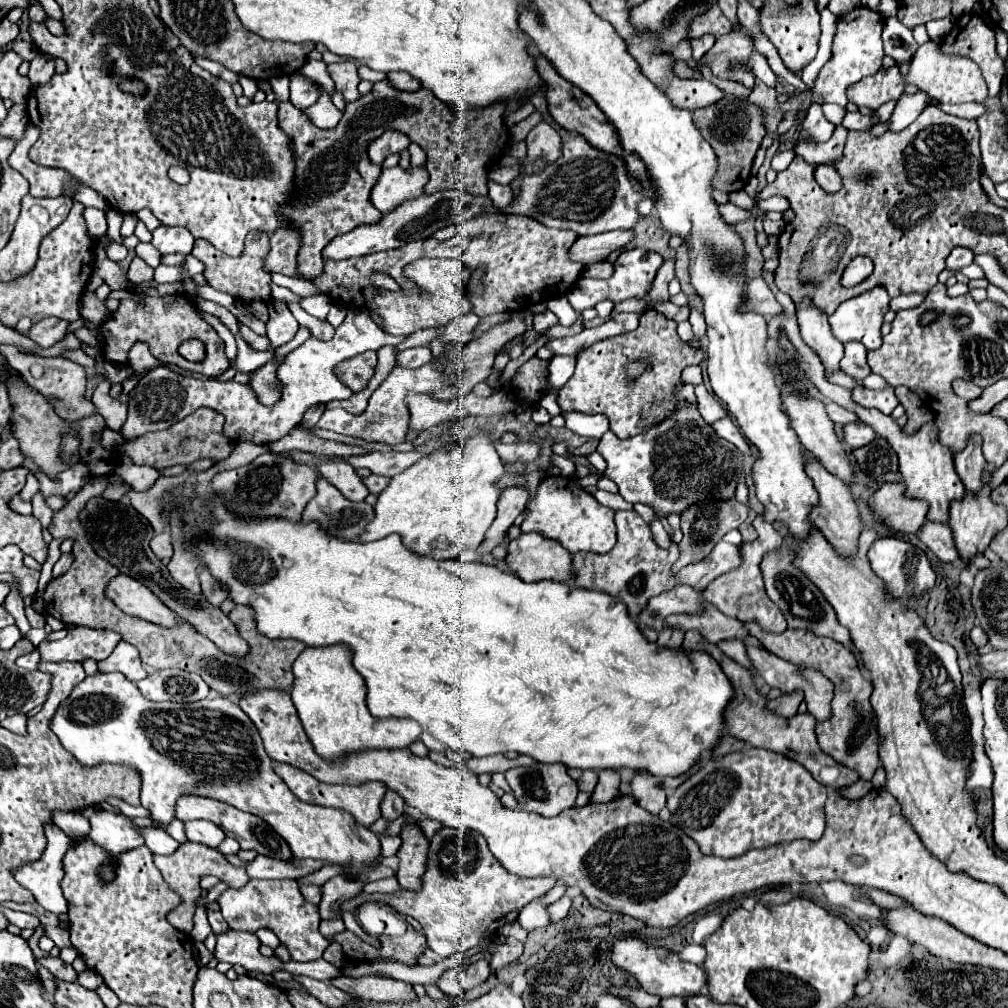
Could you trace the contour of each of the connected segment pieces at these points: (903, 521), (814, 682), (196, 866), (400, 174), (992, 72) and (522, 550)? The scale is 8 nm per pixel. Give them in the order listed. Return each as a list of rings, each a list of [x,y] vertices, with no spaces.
[[[882,484],[872,498],[874,516],[884,520],[896,532],[916,534],[928,514],[928,502],[920,502],[916,498],[904,498],[904,484]]]
[[[748,636],[744,640],[746,644],[746,652],[748,652],[748,658],[750,658],[750,664],[754,668],[754,672],[770,686],[770,688],[780,688],[782,692],[792,692],[794,688],[800,688],[804,692],[804,700],[808,704],[808,712],[816,718],[816,720],[826,720],[830,716],[830,702],[834,698],[834,686],[832,682],[828,682],[828,678],[824,678],[824,674],[820,674],[818,670],[812,670],[812,668],[804,668],[804,666],[796,666],[794,662],[788,662],[788,660],[782,660],[778,658],[776,654],[770,654],[762,642],[754,636]]]
[[[186,842],[170,856],[154,856],[154,862],[160,868],[160,872],[164,874],[164,880],[170,884],[170,888],[174,892],[178,892],[180,898],[182,898],[182,904],[168,914],[168,922],[174,928],[178,928],[180,932],[186,932],[186,934],[190,934],[192,928],[194,928],[194,920],[192,920],[194,918],[194,902],[200,896],[200,878],[204,874],[216,874],[220,880],[228,882],[232,888],[242,888],[248,882],[246,868],[232,866],[220,850],[198,844],[198,842]]]
[[[410,166],[410,168],[382,168],[382,174],[372,188],[372,204],[382,212],[390,212],[400,206],[404,200],[418,198],[424,192],[428,182],[428,170],[424,166]]]
[[[970,12],[958,18],[950,34],[944,38],[942,50],[948,54],[972,58],[980,66],[990,94],[996,96],[1000,92],[1006,74],[1006,64],[996,54],[996,36],[992,26],[986,24],[978,14]]]
[[[532,532],[510,540],[506,564],[524,582],[570,582],[574,578],[572,554],[560,542],[540,538],[540,534]]]

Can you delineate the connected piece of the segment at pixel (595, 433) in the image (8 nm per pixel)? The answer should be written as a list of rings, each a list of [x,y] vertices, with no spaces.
[[[580,412],[566,414],[566,428],[572,430],[574,434],[578,434],[578,436],[594,438],[594,440],[600,440],[610,430],[608,428],[608,418],[604,414],[584,416]]]

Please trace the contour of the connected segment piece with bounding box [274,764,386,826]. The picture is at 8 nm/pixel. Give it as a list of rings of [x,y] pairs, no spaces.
[[[276,764],[274,770],[278,772],[278,776],[288,784],[288,788],[304,802],[308,804],[318,804],[318,806],[332,806],[332,808],[342,808],[354,814],[354,818],[362,824],[362,826],[370,826],[374,820],[380,818],[380,802],[386,794],[384,786],[380,786],[380,782],[366,782],[360,786],[346,786],[346,784],[324,784],[320,780],[316,780],[314,776],[310,776],[308,772],[288,766],[288,764]]]

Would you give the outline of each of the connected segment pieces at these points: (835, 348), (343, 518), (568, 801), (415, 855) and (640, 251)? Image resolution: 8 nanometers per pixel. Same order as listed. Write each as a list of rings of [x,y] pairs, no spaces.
[[[802,298],[802,302],[796,308],[796,316],[802,340],[820,356],[826,368],[840,370],[838,362],[844,354],[844,346],[832,336],[828,316],[824,316],[824,310],[814,306],[810,298]]]
[[[322,476],[316,480],[316,496],[308,502],[302,522],[318,522],[320,530],[340,540],[356,540],[356,536],[374,518],[374,508],[366,502],[346,500]]]
[[[536,764],[530,768],[524,766],[516,766],[504,772],[506,782],[510,784],[516,800],[518,800],[518,808],[526,810],[526,812],[534,812],[540,816],[556,816],[562,810],[570,808],[576,800],[578,794],[578,786],[576,782],[568,776],[566,768],[562,764]]]
[[[404,824],[402,832],[402,846],[398,850],[398,872],[396,878],[402,888],[418,890],[420,874],[426,870],[426,854],[428,854],[428,838],[420,830],[418,824]]]
[[[634,248],[634,250],[624,250],[616,262],[614,262],[614,274],[608,280],[592,280],[592,278],[580,278],[572,290],[566,294],[570,306],[576,312],[582,312],[586,308],[594,308],[596,302],[600,300],[612,300],[612,302],[622,302],[626,298],[644,298],[646,292],[652,286],[652,280],[658,272],[658,268],[662,266],[664,258],[652,250],[644,250],[644,248]]]

